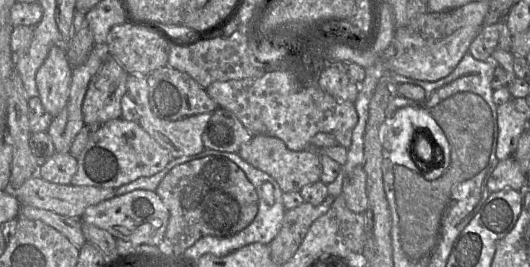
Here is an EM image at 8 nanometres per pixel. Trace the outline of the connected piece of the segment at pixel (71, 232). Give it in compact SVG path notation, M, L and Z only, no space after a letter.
M20 205L20 214L31 220L40 220L63 234L75 247L80 249L86 239L81 228L80 217L69 217L55 212L36 208L30 205Z

